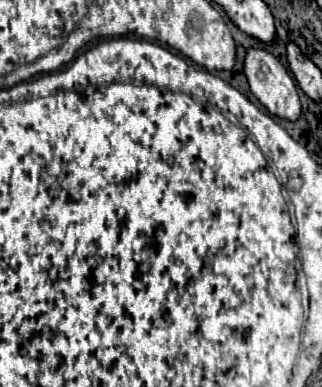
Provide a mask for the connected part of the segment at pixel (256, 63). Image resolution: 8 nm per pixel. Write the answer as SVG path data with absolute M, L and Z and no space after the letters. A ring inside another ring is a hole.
M250 49L248 55L246 55L244 73L248 77L250 91L268 109L270 115L276 115L276 117L288 119L288 121L298 121L300 119L302 107L300 107L296 83L294 83L294 79L288 75L288 71L282 67L282 63L272 53L262 51L262 49Z

